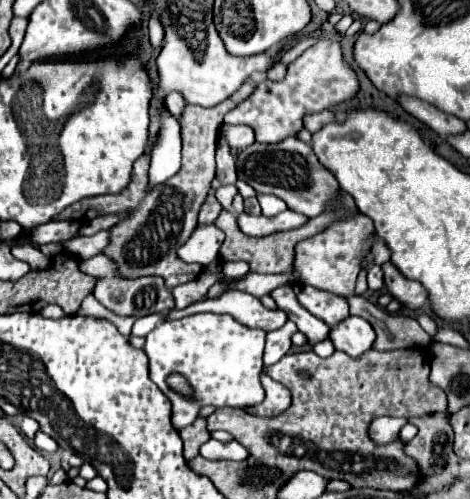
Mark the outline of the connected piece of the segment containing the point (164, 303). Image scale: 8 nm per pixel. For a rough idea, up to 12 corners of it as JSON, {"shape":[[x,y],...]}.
{"shape":[[110,256],[82,260],[94,296],[122,316],[174,308],[160,276],[122,278]]}

